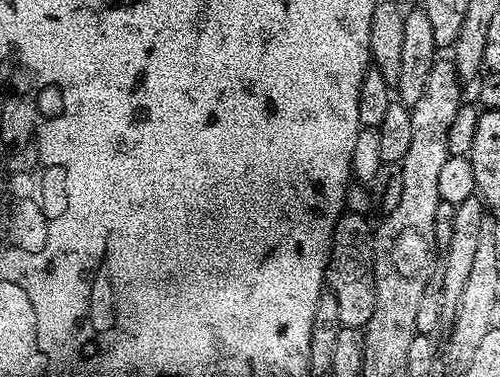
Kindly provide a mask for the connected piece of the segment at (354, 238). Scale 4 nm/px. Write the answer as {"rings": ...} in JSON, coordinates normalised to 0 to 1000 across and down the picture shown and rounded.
{"rings":[[[686,562],[676,578],[664,645],[660,684],[652,700],[650,764],[670,785],[678,857],[694,873],[724,873],[752,814],[748,769],[748,623],[738,584],[720,568]]]}

